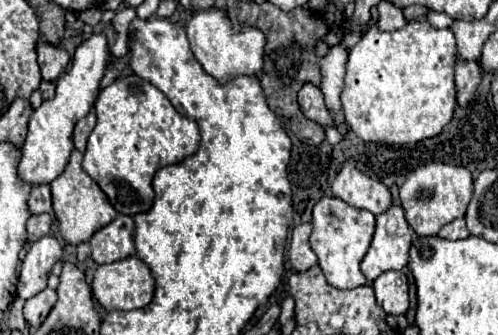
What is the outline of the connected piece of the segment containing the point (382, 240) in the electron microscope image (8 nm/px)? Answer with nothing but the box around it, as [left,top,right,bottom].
[360,205,412,283]

